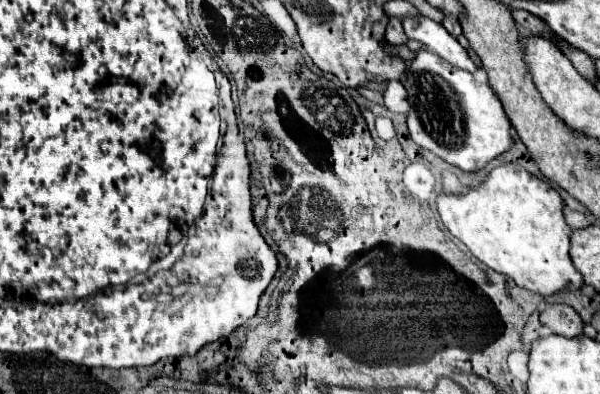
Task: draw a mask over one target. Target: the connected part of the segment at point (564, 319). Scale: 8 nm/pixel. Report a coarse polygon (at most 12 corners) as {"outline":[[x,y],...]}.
{"outline":[[563,303],[541,309],[539,319],[555,335],[581,335],[583,321]]}

